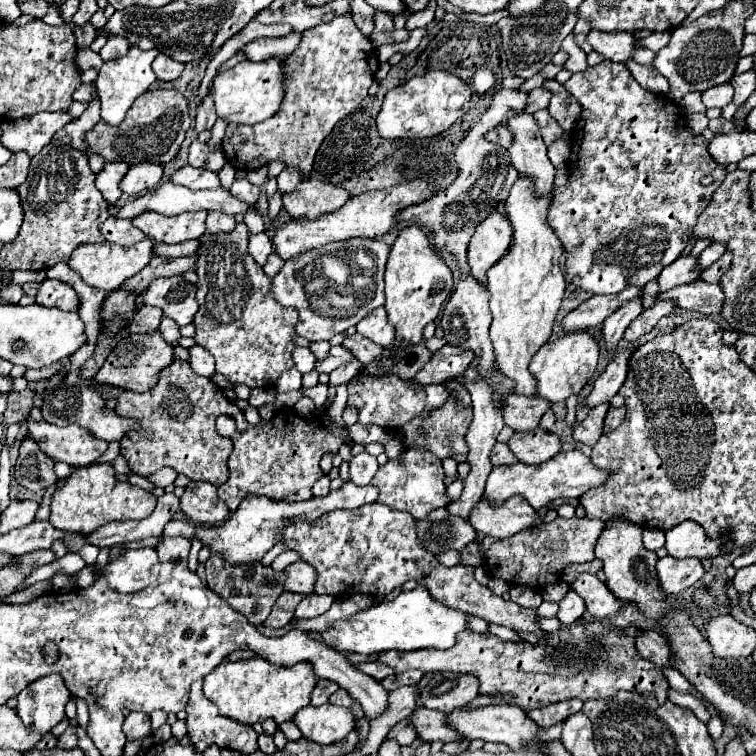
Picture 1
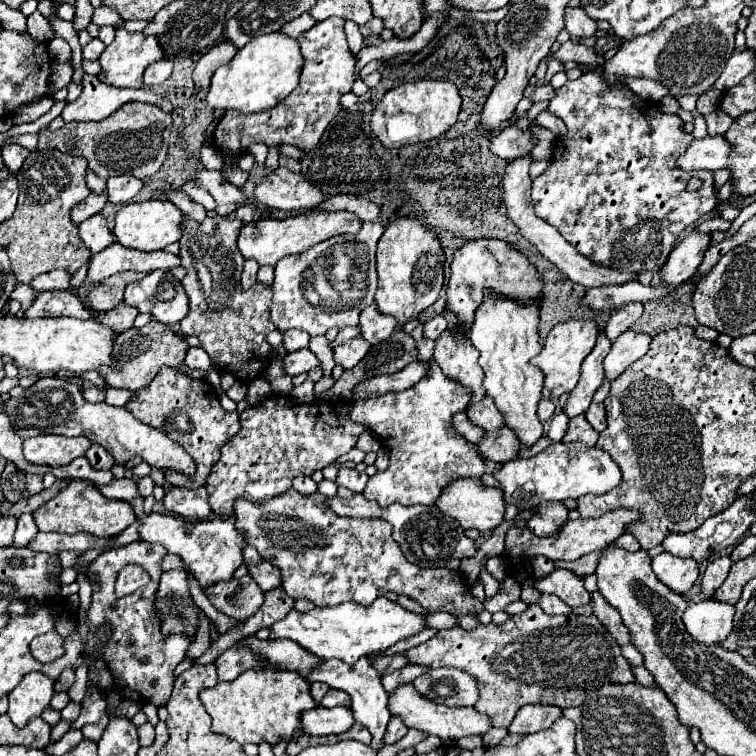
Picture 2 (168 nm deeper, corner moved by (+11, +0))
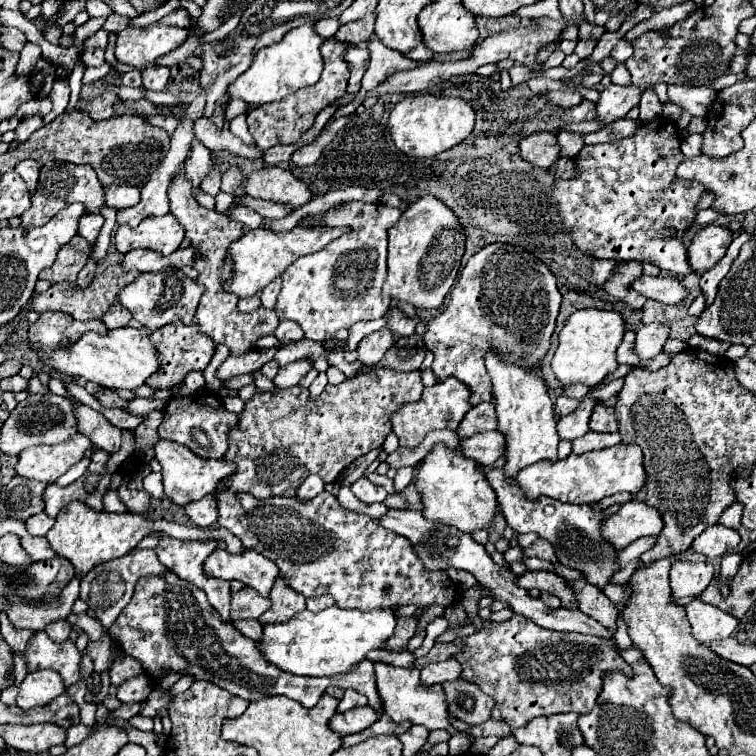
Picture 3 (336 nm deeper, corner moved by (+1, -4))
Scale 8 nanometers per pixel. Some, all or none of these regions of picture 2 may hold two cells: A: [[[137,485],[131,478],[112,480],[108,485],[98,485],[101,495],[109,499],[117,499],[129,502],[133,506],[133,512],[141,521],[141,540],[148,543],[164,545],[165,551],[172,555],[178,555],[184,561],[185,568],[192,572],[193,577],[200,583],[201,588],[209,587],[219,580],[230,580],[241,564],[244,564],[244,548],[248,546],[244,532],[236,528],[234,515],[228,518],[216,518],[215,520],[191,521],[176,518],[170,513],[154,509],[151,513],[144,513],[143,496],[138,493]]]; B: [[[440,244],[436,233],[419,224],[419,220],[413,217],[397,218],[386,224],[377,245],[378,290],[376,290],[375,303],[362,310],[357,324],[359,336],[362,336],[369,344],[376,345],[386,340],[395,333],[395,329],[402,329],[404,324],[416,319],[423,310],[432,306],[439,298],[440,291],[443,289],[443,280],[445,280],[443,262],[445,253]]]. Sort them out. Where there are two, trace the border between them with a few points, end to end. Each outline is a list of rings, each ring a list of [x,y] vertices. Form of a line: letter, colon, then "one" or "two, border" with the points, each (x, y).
A: one
B: two, border (376, 303), (376, 307), (382, 313), (389, 314), (394, 318), (398, 327)

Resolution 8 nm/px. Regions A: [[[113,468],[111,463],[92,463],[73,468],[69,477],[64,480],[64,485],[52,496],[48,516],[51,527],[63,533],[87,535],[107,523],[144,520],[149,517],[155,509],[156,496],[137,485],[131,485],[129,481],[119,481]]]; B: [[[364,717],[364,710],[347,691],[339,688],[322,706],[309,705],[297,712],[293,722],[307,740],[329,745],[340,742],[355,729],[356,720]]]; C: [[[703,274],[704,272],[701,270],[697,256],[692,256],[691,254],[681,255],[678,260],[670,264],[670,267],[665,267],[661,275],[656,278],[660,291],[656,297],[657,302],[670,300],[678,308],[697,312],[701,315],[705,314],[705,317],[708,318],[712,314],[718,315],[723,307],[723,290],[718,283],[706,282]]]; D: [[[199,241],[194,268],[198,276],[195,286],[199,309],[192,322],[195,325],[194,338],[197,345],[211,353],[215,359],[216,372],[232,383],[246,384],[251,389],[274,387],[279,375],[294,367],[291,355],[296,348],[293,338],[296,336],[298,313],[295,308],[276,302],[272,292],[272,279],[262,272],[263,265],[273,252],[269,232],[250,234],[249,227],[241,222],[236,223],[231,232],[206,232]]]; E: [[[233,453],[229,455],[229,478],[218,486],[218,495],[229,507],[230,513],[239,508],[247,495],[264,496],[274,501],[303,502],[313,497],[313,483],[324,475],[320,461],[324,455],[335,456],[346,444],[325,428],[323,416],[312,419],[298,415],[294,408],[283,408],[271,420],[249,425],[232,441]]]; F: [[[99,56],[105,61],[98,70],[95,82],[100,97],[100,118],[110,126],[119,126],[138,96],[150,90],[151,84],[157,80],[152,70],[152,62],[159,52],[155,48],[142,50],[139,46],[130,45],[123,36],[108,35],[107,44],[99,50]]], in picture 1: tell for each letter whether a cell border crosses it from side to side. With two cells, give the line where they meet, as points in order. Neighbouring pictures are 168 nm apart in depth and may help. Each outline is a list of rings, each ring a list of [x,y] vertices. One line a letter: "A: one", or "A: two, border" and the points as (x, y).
A: one
B: two, border (328, 703), (347, 707), (356, 719)
C: two, border (702, 276), (700, 275), (693, 281), (660, 291)
D: two, border (250, 234), (247, 240), (247, 250), (261, 267)
E: one
F: two, border (130, 45), (124, 54), (105, 61)

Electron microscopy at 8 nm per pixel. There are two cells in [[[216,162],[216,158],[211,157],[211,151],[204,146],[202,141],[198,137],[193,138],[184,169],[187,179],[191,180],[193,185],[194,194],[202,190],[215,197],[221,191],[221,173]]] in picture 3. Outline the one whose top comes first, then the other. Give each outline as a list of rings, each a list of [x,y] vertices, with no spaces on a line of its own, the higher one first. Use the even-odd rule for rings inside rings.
[[[198,137],[190,143],[190,153],[186,157],[184,169],[186,177],[191,180],[193,193],[200,190],[202,179],[208,175],[211,165],[214,164],[211,151],[204,146]]]
[[[212,157],[212,160],[214,164],[211,165],[208,175],[202,179],[200,190],[215,197],[221,191],[221,173],[215,164],[217,162],[216,158]]]

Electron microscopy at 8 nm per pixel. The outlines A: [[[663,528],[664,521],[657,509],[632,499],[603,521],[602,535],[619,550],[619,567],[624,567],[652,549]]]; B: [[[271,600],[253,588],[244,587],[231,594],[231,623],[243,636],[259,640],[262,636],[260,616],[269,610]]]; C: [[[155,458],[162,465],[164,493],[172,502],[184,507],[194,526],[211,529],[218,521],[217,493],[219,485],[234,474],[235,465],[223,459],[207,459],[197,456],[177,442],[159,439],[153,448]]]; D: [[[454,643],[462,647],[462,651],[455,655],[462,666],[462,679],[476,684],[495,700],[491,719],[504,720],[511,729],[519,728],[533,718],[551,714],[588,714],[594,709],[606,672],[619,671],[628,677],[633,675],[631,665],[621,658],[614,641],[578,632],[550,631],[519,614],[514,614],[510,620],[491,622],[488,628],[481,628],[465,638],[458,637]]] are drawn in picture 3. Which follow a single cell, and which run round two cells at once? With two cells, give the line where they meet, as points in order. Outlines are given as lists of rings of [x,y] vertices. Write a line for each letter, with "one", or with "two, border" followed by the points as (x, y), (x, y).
A: two, border (656, 536), (643, 535), (638, 537), (619, 551)
B: two, border (258, 619), (240, 617), (231, 621)
C: two, border (214, 493), (204, 495), (183, 506)
D: one

